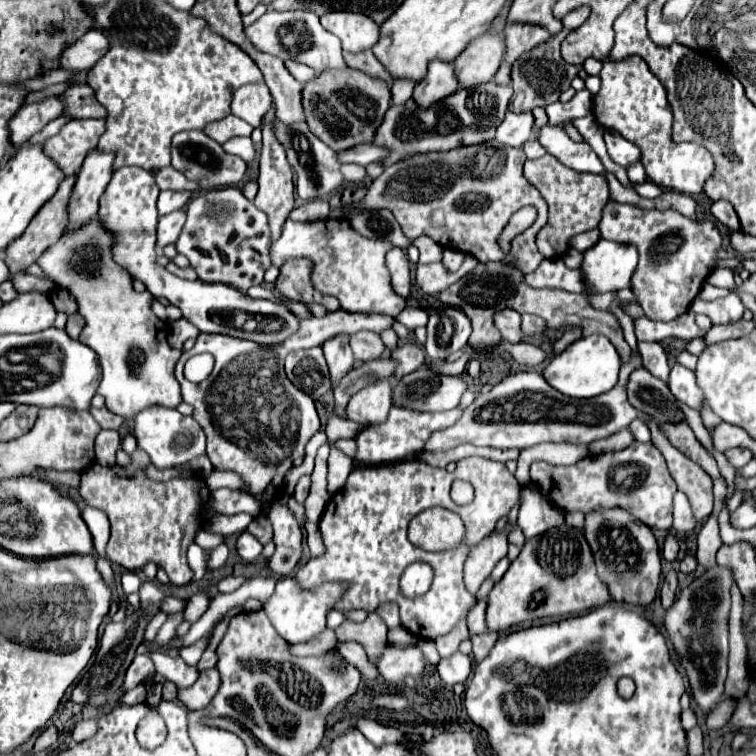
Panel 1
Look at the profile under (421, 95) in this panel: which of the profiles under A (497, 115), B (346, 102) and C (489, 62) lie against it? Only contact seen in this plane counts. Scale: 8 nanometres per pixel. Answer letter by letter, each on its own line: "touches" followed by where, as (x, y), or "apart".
A: touches (435, 102)
B: apart
C: touches (454, 75)

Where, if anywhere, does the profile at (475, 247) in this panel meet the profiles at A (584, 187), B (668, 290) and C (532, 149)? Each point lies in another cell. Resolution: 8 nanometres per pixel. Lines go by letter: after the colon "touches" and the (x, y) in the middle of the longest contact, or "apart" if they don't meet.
A: touches (546, 204)
B: apart
C: touches (523, 153)

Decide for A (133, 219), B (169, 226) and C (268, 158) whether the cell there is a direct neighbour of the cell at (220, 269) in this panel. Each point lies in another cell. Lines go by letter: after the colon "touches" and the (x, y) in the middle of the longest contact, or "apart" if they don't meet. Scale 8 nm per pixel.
A: touches (222, 284)
B: touches (183, 226)
C: touches (267, 219)

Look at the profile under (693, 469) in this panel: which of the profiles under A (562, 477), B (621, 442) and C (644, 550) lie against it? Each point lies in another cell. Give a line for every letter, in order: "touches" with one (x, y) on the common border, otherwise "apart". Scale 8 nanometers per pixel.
A: touches (666, 464)
B: apart
C: apart

